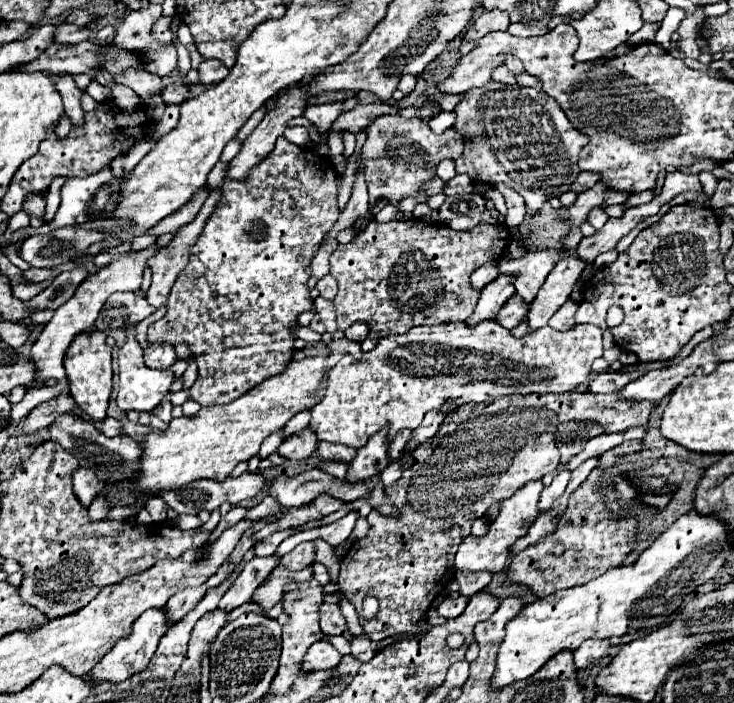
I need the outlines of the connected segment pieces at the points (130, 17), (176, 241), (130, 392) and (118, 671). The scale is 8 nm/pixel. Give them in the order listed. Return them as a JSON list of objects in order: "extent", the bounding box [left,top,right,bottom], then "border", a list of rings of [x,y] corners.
[{"extent":[112,5,178,75],"border":[[[148,5],[146,9],[128,11],[118,29],[114,31],[112,45],[136,53],[146,59],[146,69],[154,75],[170,75],[178,65],[176,47],[164,45],[156,41],[152,33],[152,25],[162,15],[162,5]]]},{"extent":[146,191,220,309],"border":[[[220,191],[210,193],[208,199],[204,201],[200,213],[196,215],[196,219],[192,223],[180,227],[176,237],[172,239],[172,243],[148,259],[148,267],[152,269],[152,285],[146,293],[146,299],[154,309],[160,309],[166,305],[172,285],[176,283],[178,275],[188,265],[190,247],[196,243],[198,235],[202,233],[202,227],[204,227],[206,219],[212,215],[218,199],[220,199]]]},{"extent":[116,325,172,413],"border":[[[135,325],[126,329],[128,339],[124,341],[124,345],[120,347],[120,355],[118,355],[118,365],[120,365],[120,383],[118,383],[118,397],[116,397],[116,405],[118,409],[122,409],[124,413],[128,411],[152,411],[166,395],[168,389],[172,385],[172,373],[170,371],[152,371],[150,367],[144,365],[142,359],[142,349],[138,341],[135,339]]]},{"extent":[86,611,166,683],"border":[[[146,611],[142,613],[142,617],[138,619],[138,623],[134,623],[134,631],[130,635],[130,639],[120,639],[112,651],[108,651],[100,663],[86,675],[86,679],[90,683],[120,683],[120,681],[126,681],[128,677],[136,675],[136,673],[142,673],[146,667],[148,667],[148,661],[150,657],[154,655],[156,647],[158,647],[158,641],[160,637],[166,633],[166,619],[164,619],[164,611]]]}]

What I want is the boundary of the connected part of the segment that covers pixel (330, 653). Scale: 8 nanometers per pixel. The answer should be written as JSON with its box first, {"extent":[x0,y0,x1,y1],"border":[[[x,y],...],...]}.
{"extent":[306,639,342,671],"border":[[[322,639],[310,647],[306,653],[306,671],[318,671],[318,669],[334,669],[342,659],[342,653],[338,653],[336,647],[332,647],[330,641]]]}

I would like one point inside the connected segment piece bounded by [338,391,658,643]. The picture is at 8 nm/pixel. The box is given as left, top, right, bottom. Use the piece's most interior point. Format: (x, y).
(484, 452)

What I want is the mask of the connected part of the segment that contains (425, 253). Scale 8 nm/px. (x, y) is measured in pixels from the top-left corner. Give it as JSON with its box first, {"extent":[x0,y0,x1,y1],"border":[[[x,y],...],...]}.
{"extent":[330,219,512,351],"border":[[[422,219],[390,221],[376,223],[370,221],[348,245],[338,245],[330,257],[330,273],[340,285],[338,295],[334,297],[338,329],[348,329],[354,321],[366,321],[370,325],[370,339],[364,339],[362,351],[370,351],[378,339],[390,333],[406,333],[414,325],[424,321],[424,325],[440,325],[452,321],[466,321],[480,297],[480,291],[472,287],[470,275],[488,261],[500,259],[504,249],[510,245],[512,233],[504,225],[480,223],[472,231],[454,231],[442,225],[424,223]]]}

